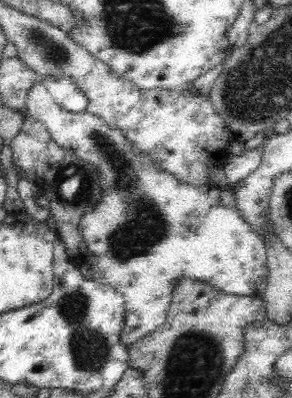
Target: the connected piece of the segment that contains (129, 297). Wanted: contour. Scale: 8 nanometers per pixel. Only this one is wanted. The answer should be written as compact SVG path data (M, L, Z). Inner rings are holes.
M36 82L26 93L27 115L39 121L64 150L72 150L78 159L91 163L98 170L103 188L100 201L92 213L83 215L79 233L86 243L87 254L78 263L82 275L101 284L111 285L125 301L125 319L120 339L132 345L158 329L167 317L174 283L179 278L192 278L209 283L223 294L261 297L267 286L267 249L262 238L254 232L237 210L233 192L218 190L205 184L190 184L188 180L172 177L148 159L152 156L137 151L118 128L111 128L90 112L72 113L62 109L42 82Z

